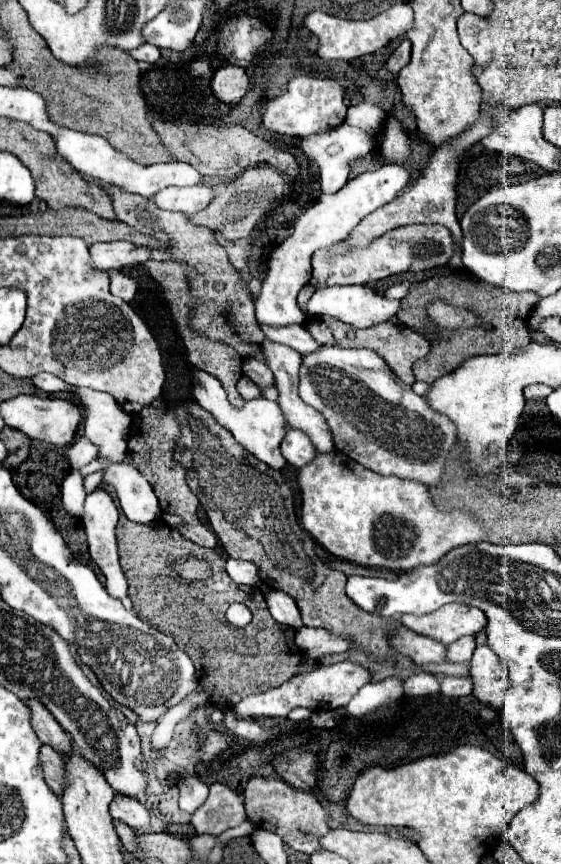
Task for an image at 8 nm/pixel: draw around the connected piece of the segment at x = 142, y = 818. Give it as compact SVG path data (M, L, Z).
M120 796L110 804L110 814L114 820L122 820L128 826L134 826L140 834L150 834L150 814L144 808L144 804L136 802L134 798Z

